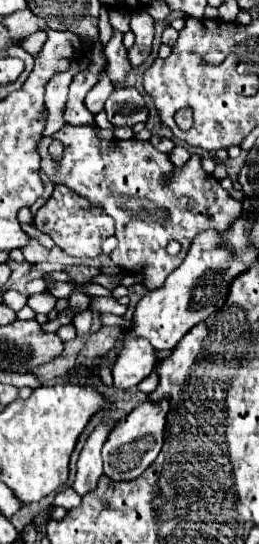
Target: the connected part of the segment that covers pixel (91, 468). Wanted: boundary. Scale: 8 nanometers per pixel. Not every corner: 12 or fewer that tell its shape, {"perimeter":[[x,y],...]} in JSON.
{"perimeter":[[111,424],[97,426],[79,462],[73,490],[79,496],[95,490],[103,474],[101,446]]}

